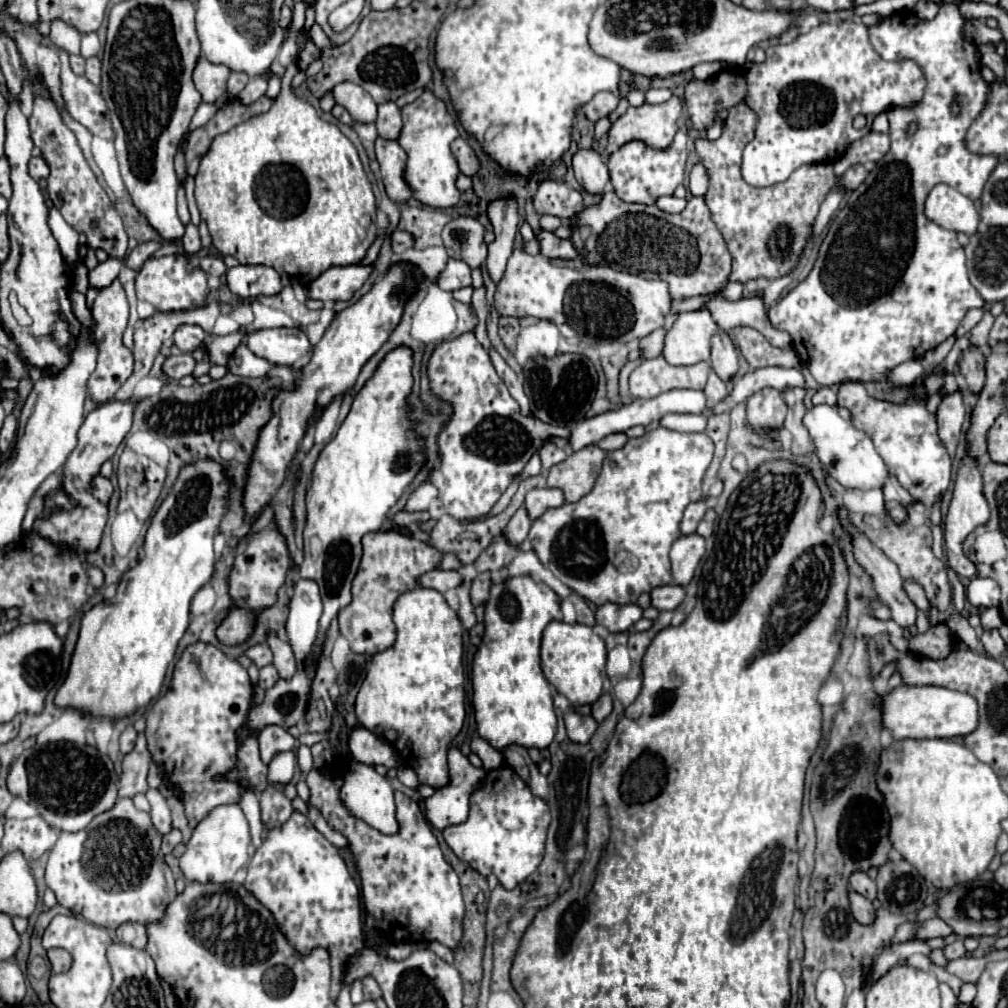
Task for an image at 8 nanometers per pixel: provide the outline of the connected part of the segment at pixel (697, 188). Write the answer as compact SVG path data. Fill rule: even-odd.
M697 163L691 171L689 189L693 195L703 195L707 191L707 173L705 173L705 167L701 163Z

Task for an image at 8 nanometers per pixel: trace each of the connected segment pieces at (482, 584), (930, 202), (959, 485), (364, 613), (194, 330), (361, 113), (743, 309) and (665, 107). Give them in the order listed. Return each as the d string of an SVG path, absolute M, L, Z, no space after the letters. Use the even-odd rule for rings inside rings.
M479 573L473 583L471 583L471 603L475 607L483 605L489 597L489 587L491 587L491 575L489 573Z
M943 183L931 189L925 201L925 215L945 229L963 231L967 235L973 235L979 225L979 213L973 201Z
M965 453L965 457L959 461L959 467L957 467L957 475L955 475L955 483L953 483L953 499L951 499L947 517L945 517L947 559L949 559L949 567L957 575L975 575L977 573L975 565L963 553L963 541L977 525L987 523L987 519L989 519L989 505L987 505L987 499L983 493L983 475L979 469L979 461Z
M377 531L363 537L363 557L353 579L353 601L339 611L341 635L349 641L355 653L375 655L395 643L395 625L391 611L395 599L417 587L415 579L437 567L441 553L399 531Z
M181 325L177 331L175 331L175 345L183 351L183 353L193 353L197 351L203 341L207 339L207 333L197 327L197 325Z
M339 83L333 89L333 95L335 95L335 101L339 105L343 105L355 121L359 121L359 123L375 121L377 103L371 99L371 95L363 87L359 87L355 83Z
M753 295L753 297L743 297L739 301L729 301L725 297L711 297L707 303L703 303L701 309L711 311L715 323L729 331L737 325L747 325L757 329L771 341L775 347L787 349L791 347L791 337L785 331L777 331L771 327L767 309L763 303L763 295Z
M671 97L669 101L665 103L659 103L659 105L641 105L641 107L629 107L625 115L621 115L609 129L609 143L613 147L623 147L625 143L631 143L631 141L643 141L647 147L651 149L665 149L673 143L673 137L675 133L683 127L679 121L681 121L681 115L683 115L683 99L681 97Z

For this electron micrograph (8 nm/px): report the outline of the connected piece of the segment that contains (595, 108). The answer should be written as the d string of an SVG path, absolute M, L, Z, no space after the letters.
M603 91L603 93L597 93L583 109L581 113L591 119L591 121L599 121L603 117L607 117L611 111L615 111L619 105L619 95L613 95L609 91Z

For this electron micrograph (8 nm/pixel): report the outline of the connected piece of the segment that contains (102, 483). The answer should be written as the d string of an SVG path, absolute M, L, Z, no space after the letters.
M97 475L91 483L91 489L93 489L93 495L101 501L101 503L107 503L111 493L113 493L113 487L111 487L111 481L103 475Z

